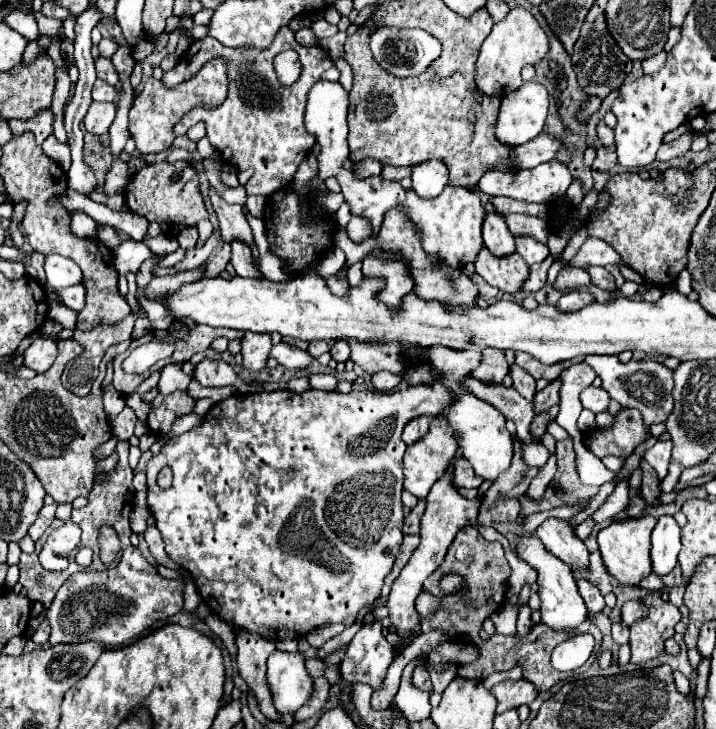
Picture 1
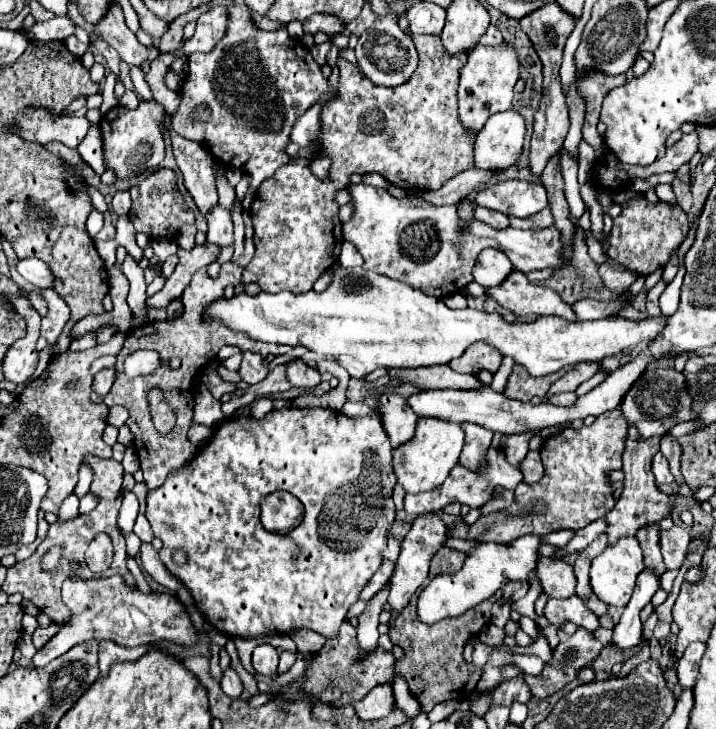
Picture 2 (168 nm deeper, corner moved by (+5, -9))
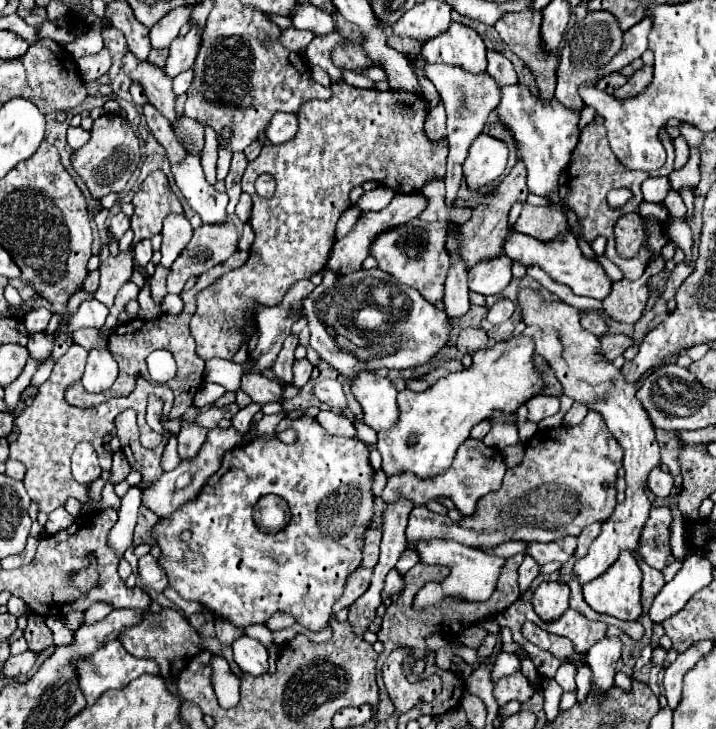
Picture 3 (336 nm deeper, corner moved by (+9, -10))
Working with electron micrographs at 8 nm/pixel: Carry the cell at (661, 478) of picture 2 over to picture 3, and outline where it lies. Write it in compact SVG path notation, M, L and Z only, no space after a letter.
M661 468L651 470L647 478L647 488L657 496L657 498L667 498L673 488L673 476L669 472L663 472Z

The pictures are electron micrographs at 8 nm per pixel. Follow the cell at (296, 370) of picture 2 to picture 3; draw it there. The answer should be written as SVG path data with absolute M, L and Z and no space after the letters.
M323 380L315 386L313 392L321 402L325 402L331 408L341 408L341 410L347 408L347 398L343 394L339 380Z

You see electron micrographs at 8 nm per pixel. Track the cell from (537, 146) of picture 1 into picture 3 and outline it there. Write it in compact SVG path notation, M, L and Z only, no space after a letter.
M395 194L393 202L391 202L387 208L383 208L383 210L379 210L379 212L363 212L363 214L359 216L357 224L353 226L353 230L351 230L345 238L341 238L341 240L337 240L337 242L333 244L325 268L331 270L331 272L337 274L337 276L345 276L345 274L351 274L351 272L361 270L361 264L363 264L365 258L369 256L369 246L373 244L373 240L375 240L379 234L387 232L387 230L393 230L393 228L397 228L397 226L403 226L403 224L411 222L415 216L419 216L419 214L425 210L425 206L427 206L427 198L425 198L423 194Z

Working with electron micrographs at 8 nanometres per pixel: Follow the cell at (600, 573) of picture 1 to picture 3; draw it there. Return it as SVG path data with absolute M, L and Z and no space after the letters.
M591 524L591 526L587 526L587 528L579 534L579 538L577 538L579 544L577 544L577 550L575 550L575 556L577 556L577 558L587 554L591 542L595 540L595 536L599 536L599 532L601 532L601 524Z

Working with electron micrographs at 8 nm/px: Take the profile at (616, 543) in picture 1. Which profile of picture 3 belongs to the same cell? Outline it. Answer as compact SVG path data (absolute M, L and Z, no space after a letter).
M621 552L617 562L609 568L607 574L599 576L599 580L591 580L587 588L583 588L585 602L599 614L609 614L619 620L637 620L643 614L641 608L641 570L631 552Z

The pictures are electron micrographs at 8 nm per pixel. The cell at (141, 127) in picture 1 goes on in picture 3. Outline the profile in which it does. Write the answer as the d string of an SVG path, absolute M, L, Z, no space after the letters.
M105 114L97 118L91 128L91 140L83 148L71 152L73 170L83 178L85 186L89 188L95 200L101 200L111 192L121 192L127 180L131 178L133 168L139 164L139 158L141 158L139 138L135 136L131 124L117 114Z

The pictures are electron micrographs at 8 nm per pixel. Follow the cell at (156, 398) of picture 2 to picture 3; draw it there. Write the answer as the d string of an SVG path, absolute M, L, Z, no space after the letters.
M73 344L53 366L51 376L47 378L47 382L43 382L39 386L39 392L33 400L33 404L15 420L15 424L21 430L21 436L17 442L11 444L11 458L19 460L25 464L27 474L25 474L25 488L27 494L31 496L31 500L39 502L39 510L43 512L53 512L55 508L63 506L67 498L77 498L81 504L89 502L89 488L91 484L79 484L77 480L73 480L71 476L71 452L75 450L75 446L79 442L91 442L95 452L99 454L101 460L101 468L103 470L111 470L111 456L107 454L101 438L109 432L115 430L115 418L117 414L121 414L125 408L133 408L137 412L137 425L139 427L140 439L142 446L145 448L155 448L163 434L155 432L147 420L145 420L145 410L147 410L147 398L149 394L155 394L159 398L163 398L165 406L163 406L163 416L169 414L171 406L173 406L173 392L169 386L165 384L151 384L145 379L139 378L136 383L135 390L129 396L123 398L111 398L105 404L97 406L97 408L75 408L69 406L65 402L65 388L69 384L73 384L75 380L81 380L83 376L83 368L87 362L87 350L81 348L79 344Z

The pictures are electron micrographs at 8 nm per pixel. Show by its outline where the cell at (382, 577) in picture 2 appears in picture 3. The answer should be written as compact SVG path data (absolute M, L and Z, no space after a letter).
M357 568L357 572L351 572L351 574L347 576L343 596L333 604L333 612L335 612L335 614L337 614L339 610L343 610L343 608L349 608L349 606L369 588L371 572L373 572L373 570L369 570L369 568Z

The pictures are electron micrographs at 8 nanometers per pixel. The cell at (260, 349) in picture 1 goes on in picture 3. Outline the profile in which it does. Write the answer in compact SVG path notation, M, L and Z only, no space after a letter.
M245 374L241 380L241 390L259 406L269 402L283 402L283 388L263 374Z

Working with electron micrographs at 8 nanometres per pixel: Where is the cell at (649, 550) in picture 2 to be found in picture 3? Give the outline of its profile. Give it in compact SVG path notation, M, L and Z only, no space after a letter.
M639 560L641 572L643 572L643 584L641 584L641 604L643 604L643 612L647 614L651 608L653 598L659 594L659 590L665 586L663 574L659 570L653 570L651 566L643 564L643 560Z

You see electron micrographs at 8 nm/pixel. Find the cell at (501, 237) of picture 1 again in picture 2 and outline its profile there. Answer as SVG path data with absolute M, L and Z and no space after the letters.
M487 247L477 257L477 263L473 267L473 279L483 287L495 287L511 273L511 269L513 265L503 251Z

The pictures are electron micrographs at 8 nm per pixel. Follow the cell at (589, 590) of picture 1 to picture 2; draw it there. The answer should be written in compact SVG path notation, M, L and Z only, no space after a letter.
M571 595L567 599L549 599L545 605L545 617L551 621L551 625L561 625L563 621L573 621L579 627L585 627L587 631L595 631L599 627L599 619L593 611L585 607L585 603Z

